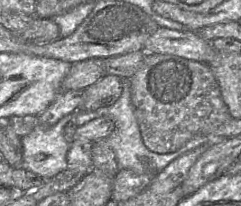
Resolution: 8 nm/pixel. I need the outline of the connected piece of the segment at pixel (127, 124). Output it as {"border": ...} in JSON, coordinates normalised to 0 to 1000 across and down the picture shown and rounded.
{"border":[[[539,413],[515,417],[515,437],[461,515],[419,524],[411,544],[427,549],[419,563],[452,568],[477,602],[469,641],[444,665],[444,675],[456,714],[477,743],[494,820],[539,825],[568,845],[610,845],[639,864],[722,772],[743,762],[743,733],[697,748],[660,748],[610,718],[585,670],[577,597],[544,481]]]}

